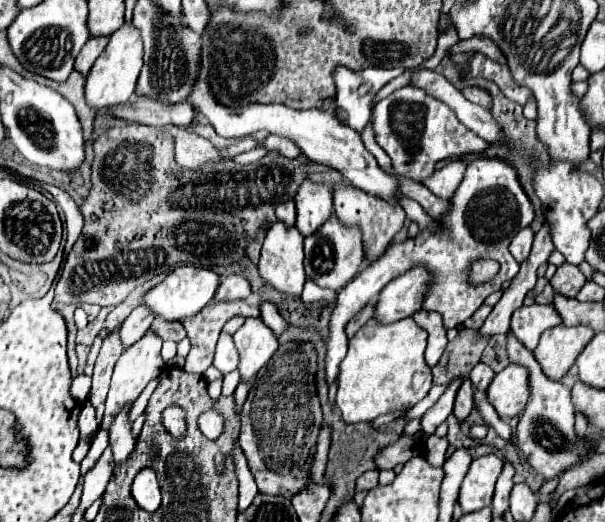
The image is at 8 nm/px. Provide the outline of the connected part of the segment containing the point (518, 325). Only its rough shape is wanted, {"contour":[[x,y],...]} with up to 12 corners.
{"contour":[[520,306],[512,314],[512,334],[528,348],[544,330],[562,324],[556,310]]}

